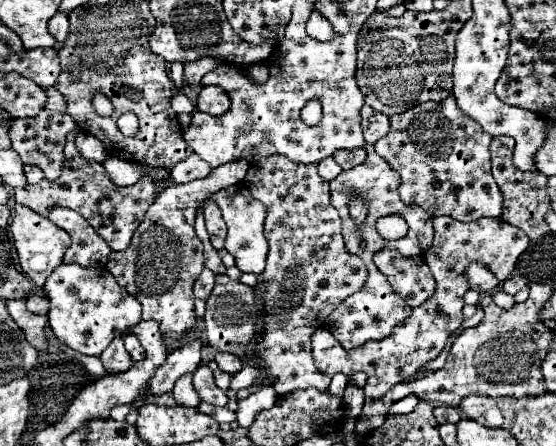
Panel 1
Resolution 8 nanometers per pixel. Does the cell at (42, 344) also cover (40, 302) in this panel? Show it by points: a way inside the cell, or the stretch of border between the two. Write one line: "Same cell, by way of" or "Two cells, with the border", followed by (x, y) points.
Two cells, with the border (25, 298), (26, 307), (28, 308), (28, 311), (31, 311), (33, 314), (36, 315), (47, 316)

